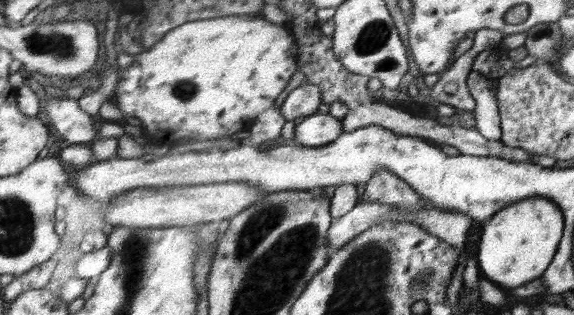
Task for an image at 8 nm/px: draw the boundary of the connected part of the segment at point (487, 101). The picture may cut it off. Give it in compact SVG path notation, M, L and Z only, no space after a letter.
M471 71L466 81L468 92L476 101L474 107L475 128L487 139L499 140L502 136L496 93L486 76Z

